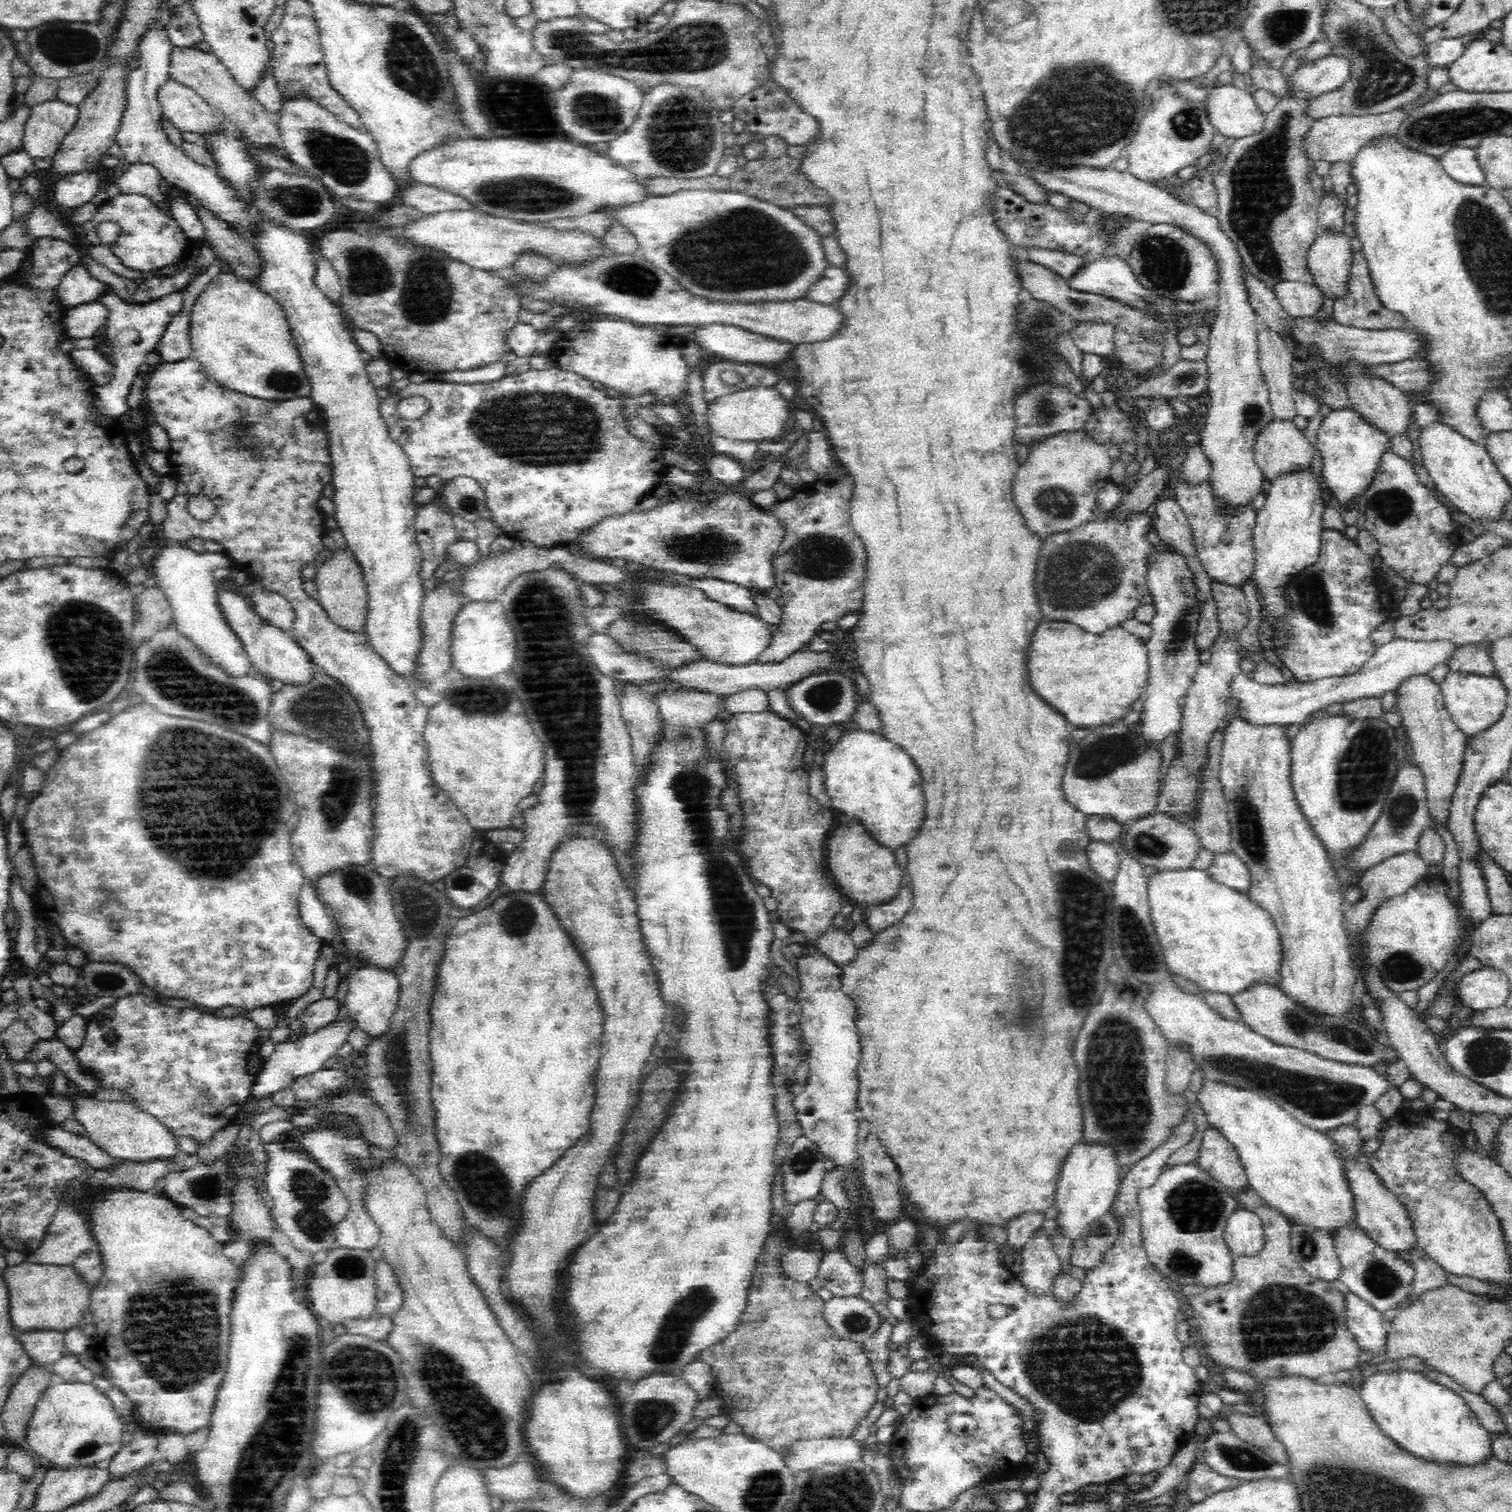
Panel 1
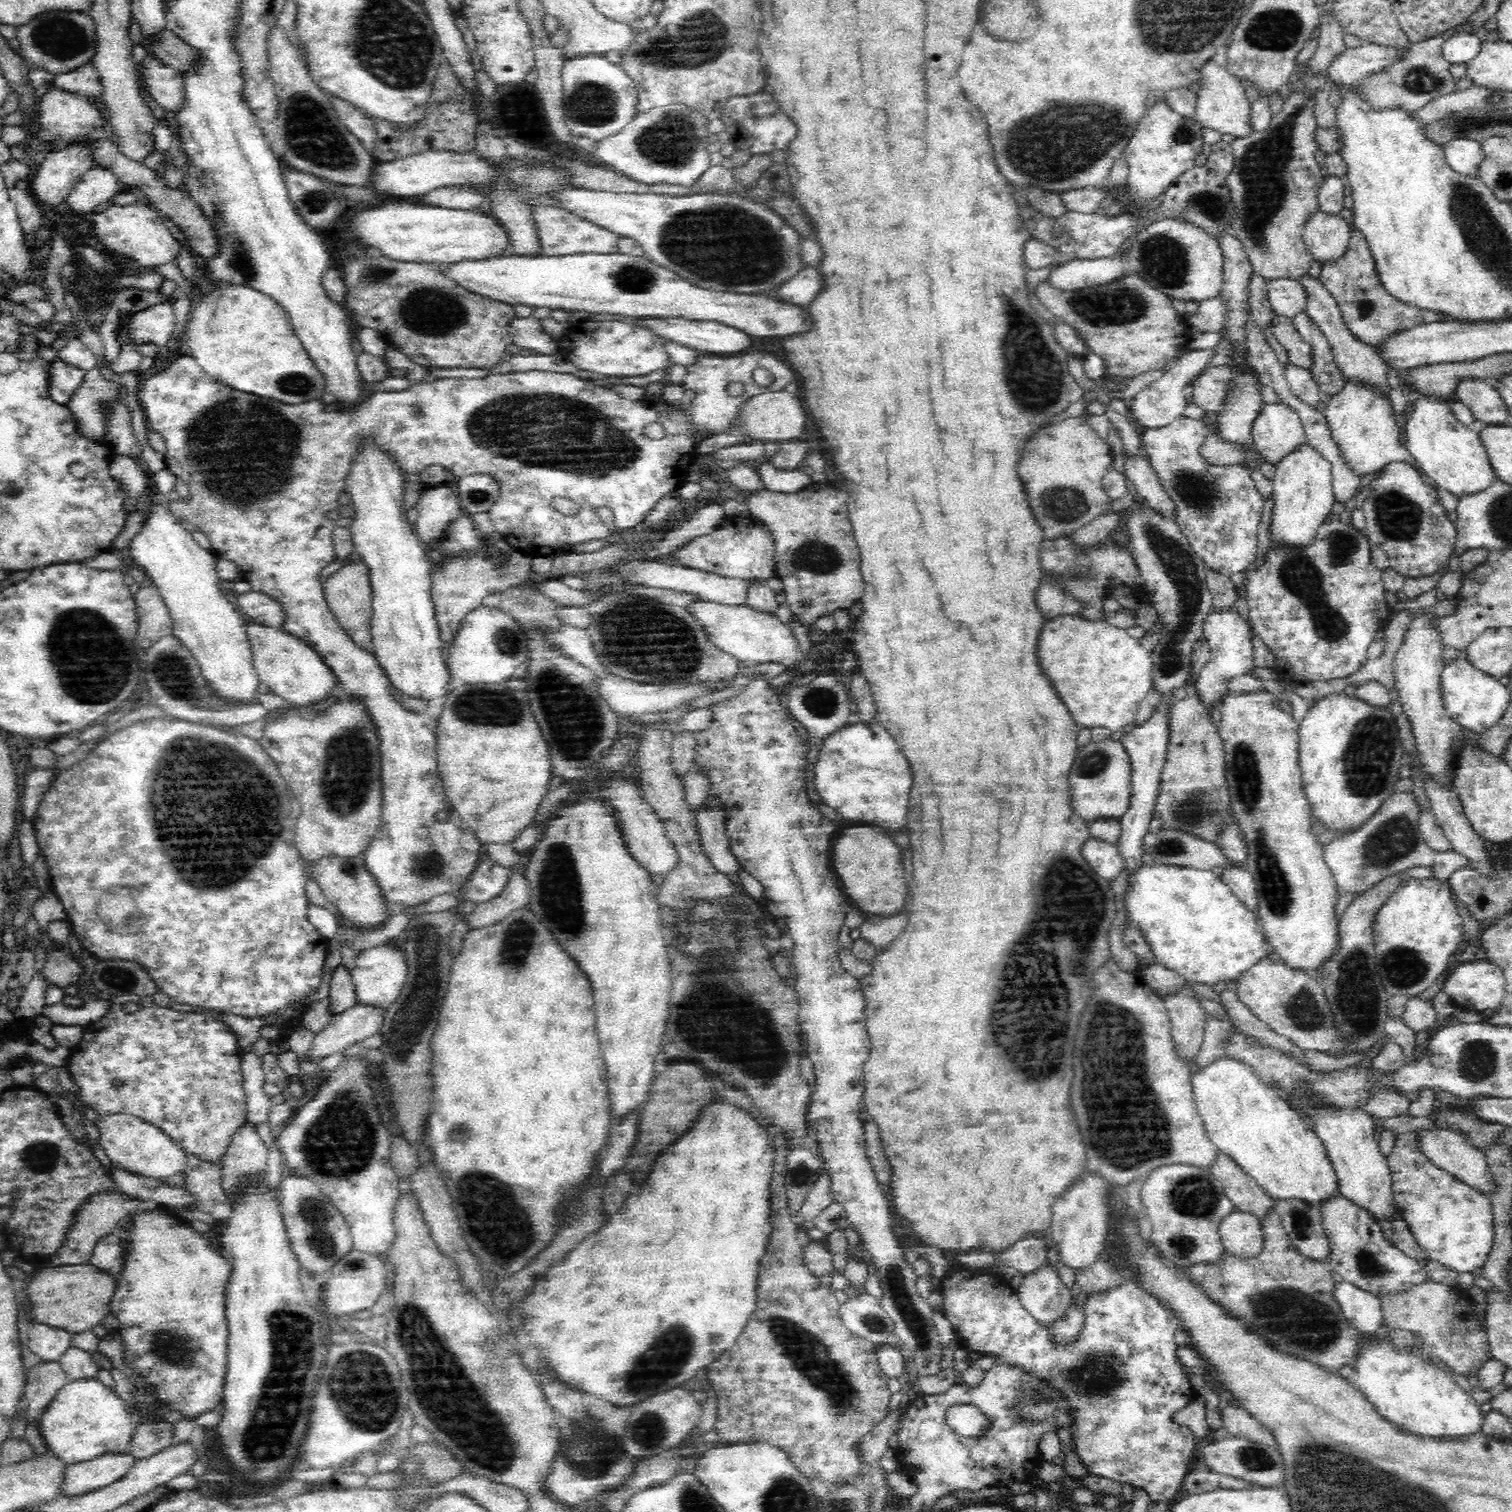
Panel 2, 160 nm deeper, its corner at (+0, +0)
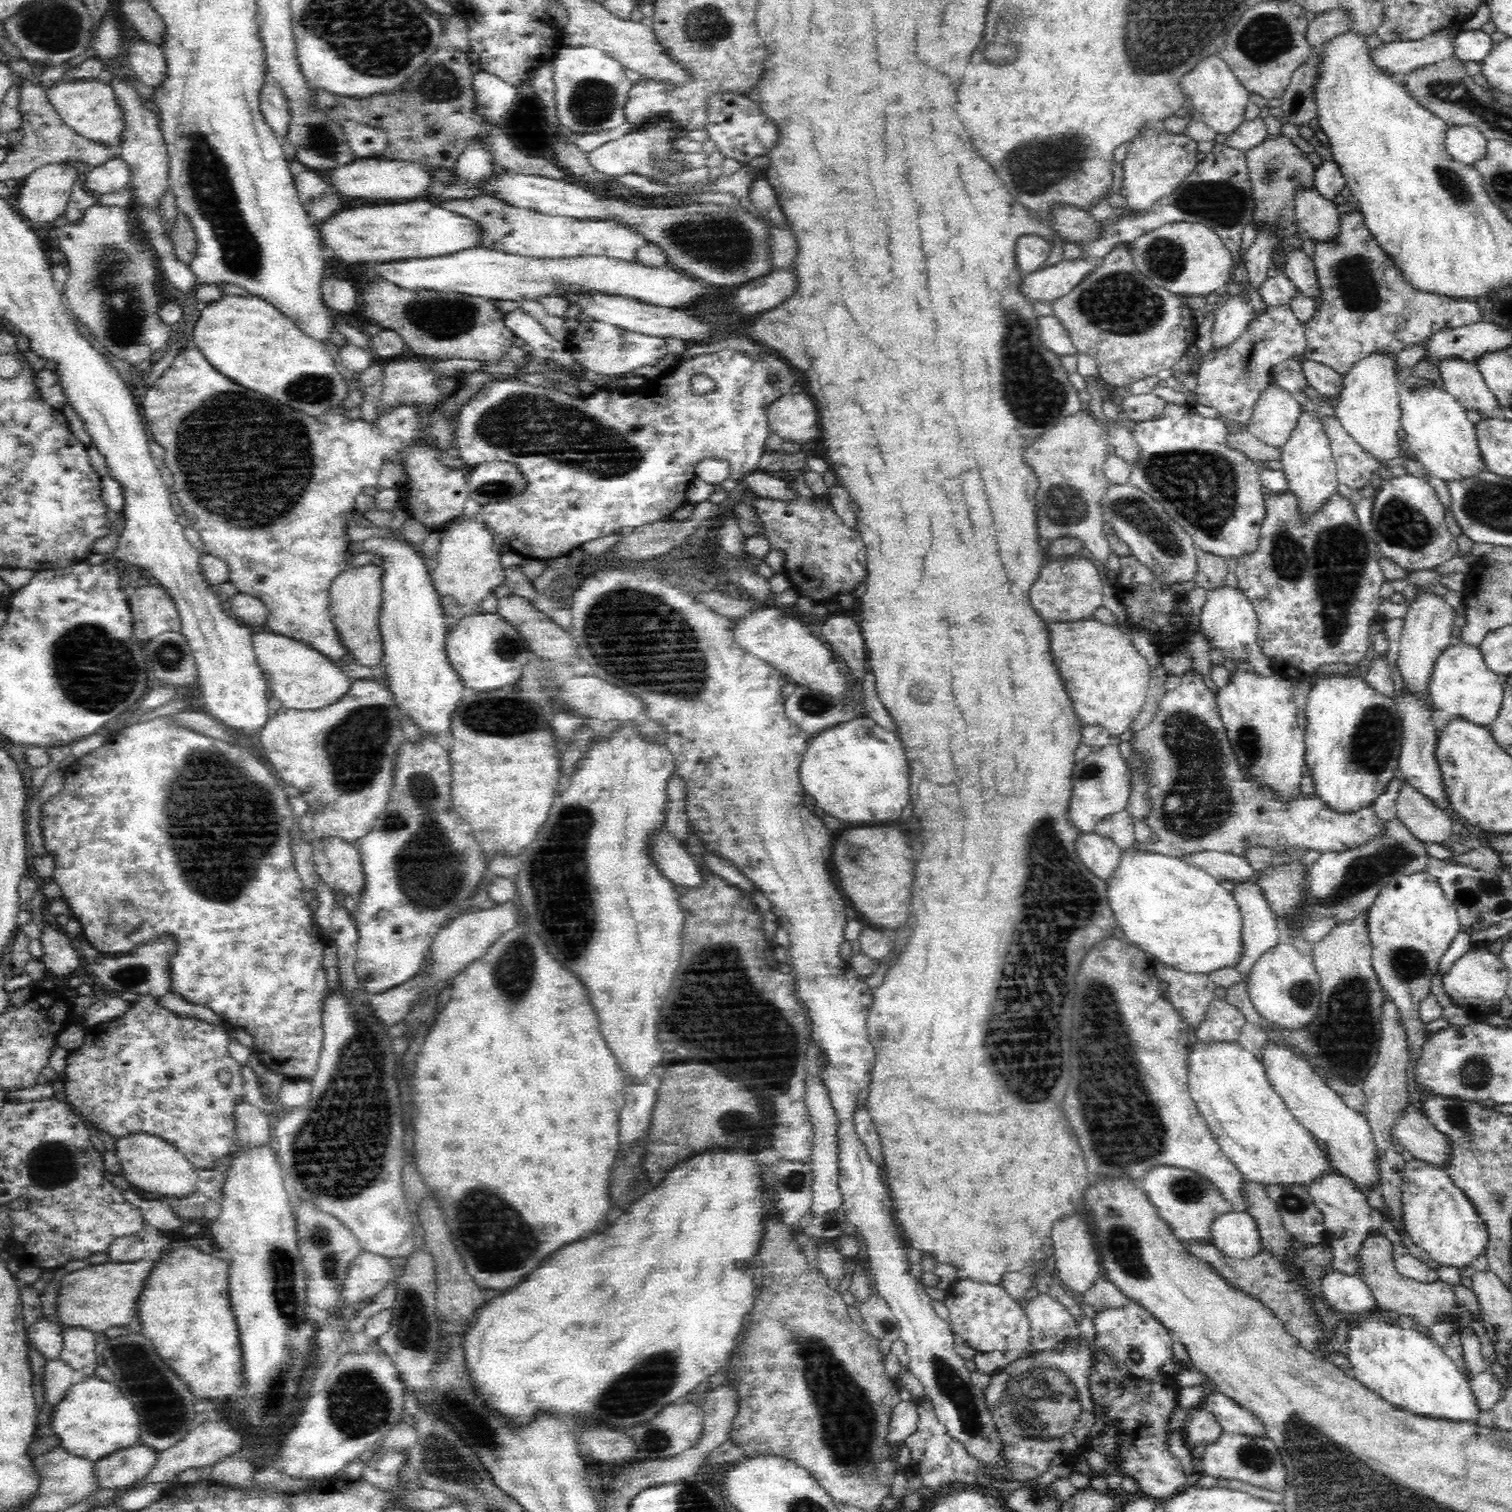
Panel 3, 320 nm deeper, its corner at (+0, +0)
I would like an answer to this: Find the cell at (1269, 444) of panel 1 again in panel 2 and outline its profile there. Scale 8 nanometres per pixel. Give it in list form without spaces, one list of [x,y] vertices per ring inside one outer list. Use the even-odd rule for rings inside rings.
[[[1284,402],[1264,405],[1254,422],[1252,434],[1262,462],[1274,466],[1307,442],[1299,414]]]

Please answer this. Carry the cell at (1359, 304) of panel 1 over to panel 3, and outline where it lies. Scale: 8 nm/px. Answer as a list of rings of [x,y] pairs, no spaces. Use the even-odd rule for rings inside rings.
[[[1357,207],[1340,213],[1340,216],[1340,239],[1332,243],[1315,244],[1312,258],[1324,297],[1316,303],[1314,320],[1304,326],[1304,335],[1307,338],[1305,352],[1302,355],[1304,359],[1322,362],[1343,376],[1354,364],[1365,360],[1368,356],[1372,357],[1372,354],[1396,356],[1405,347],[1424,342],[1428,335],[1437,330],[1462,326],[1482,319],[1479,304],[1424,295],[1406,285],[1396,267],[1393,266],[1392,260],[1377,246]]]

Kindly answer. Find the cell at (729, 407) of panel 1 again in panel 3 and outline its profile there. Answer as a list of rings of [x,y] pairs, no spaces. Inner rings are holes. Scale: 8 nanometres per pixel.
[[[788,393],[773,400],[767,408],[767,421],[769,432],[778,434],[784,441],[798,442],[804,446],[820,437],[819,413],[815,403],[808,394]]]

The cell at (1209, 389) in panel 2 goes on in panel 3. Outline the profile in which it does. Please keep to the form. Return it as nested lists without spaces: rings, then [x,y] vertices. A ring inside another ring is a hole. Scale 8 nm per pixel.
[[[1267,306],[1265,312],[1248,324],[1247,330],[1234,344],[1206,356],[1207,360],[1197,372],[1197,384],[1194,389],[1198,396],[1197,404],[1218,410],[1219,416],[1224,420],[1234,420],[1240,425],[1246,425],[1252,418],[1256,402],[1271,384],[1273,368],[1288,358],[1299,358],[1305,352],[1307,338],[1304,334],[1305,328],[1298,322],[1290,306]]]

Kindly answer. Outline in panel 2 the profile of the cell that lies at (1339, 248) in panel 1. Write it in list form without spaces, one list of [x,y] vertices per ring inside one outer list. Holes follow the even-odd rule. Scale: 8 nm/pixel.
[[[1318,210],[1309,219],[1303,240],[1310,257],[1322,267],[1340,263],[1348,253],[1351,226],[1338,214],[1326,214]]]

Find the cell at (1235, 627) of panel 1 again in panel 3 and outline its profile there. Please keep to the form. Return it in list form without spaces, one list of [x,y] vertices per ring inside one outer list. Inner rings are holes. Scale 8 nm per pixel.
[[[1196,548],[1196,557],[1198,557],[1198,574],[1196,581],[1198,586],[1204,590],[1216,590],[1226,584],[1226,576],[1228,569],[1226,561],[1223,558],[1218,558],[1213,554],[1206,554],[1203,550]]]

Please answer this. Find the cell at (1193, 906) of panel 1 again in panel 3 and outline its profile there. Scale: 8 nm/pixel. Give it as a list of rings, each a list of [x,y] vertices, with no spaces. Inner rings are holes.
[[[1134,847],[1128,848],[1123,852],[1123,861],[1120,862],[1120,868],[1116,870],[1114,876],[1106,880],[1108,883],[1108,900],[1110,906],[1114,909],[1118,926],[1123,930],[1126,937],[1145,953],[1150,953],[1155,959],[1166,966],[1180,970],[1187,974],[1204,974],[1208,975],[1214,970],[1220,968],[1236,968],[1240,960],[1244,958],[1243,944],[1243,918],[1240,907],[1233,897],[1233,893],[1226,890],[1220,885],[1220,880],[1208,874],[1205,870],[1190,866],[1182,862],[1179,857],[1164,854],[1154,854],[1153,852],[1140,852]]]

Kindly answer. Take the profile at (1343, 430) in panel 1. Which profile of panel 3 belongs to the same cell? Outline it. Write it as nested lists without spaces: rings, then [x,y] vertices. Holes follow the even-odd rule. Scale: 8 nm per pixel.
[[[1372,354],[1343,375],[1337,394],[1334,417],[1353,438],[1353,441],[1378,462],[1393,461],[1405,454],[1405,445],[1398,437],[1401,427],[1401,408],[1398,396],[1396,356]]]

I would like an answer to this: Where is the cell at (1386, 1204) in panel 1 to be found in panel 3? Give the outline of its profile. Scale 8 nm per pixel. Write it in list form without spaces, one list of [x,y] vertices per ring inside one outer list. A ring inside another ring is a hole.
[[[1266,1040],[1261,1062],[1272,1087],[1280,1093],[1298,1122],[1303,1124],[1317,1140],[1324,1140],[1333,1170],[1348,1178],[1360,1193],[1381,1191],[1382,1173],[1378,1147],[1372,1127],[1364,1114],[1348,1107],[1340,1095],[1330,1090],[1313,1068],[1295,1056],[1291,1050],[1282,1050],[1273,1042]]]

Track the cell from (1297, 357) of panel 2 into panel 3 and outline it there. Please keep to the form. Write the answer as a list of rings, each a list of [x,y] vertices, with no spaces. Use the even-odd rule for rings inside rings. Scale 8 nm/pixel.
[[[1303,356],[1299,357],[1307,383],[1312,385],[1325,400],[1336,400],[1341,389],[1342,375],[1330,366],[1309,360]]]

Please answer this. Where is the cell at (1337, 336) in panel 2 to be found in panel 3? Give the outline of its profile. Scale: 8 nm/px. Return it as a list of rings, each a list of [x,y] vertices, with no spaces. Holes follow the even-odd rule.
[[[1304,250],[1292,253],[1282,272],[1300,290],[1300,293],[1310,298],[1312,302],[1318,303],[1320,298],[1324,297],[1313,258]]]

